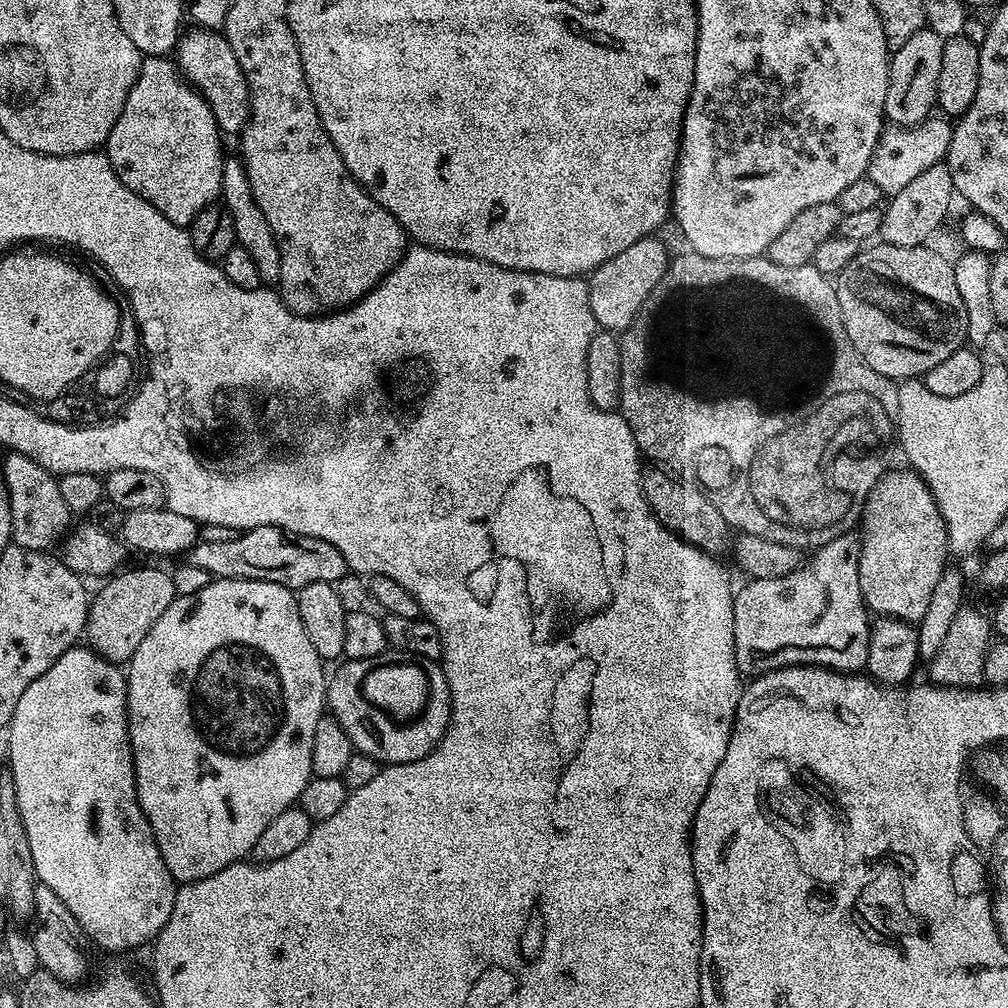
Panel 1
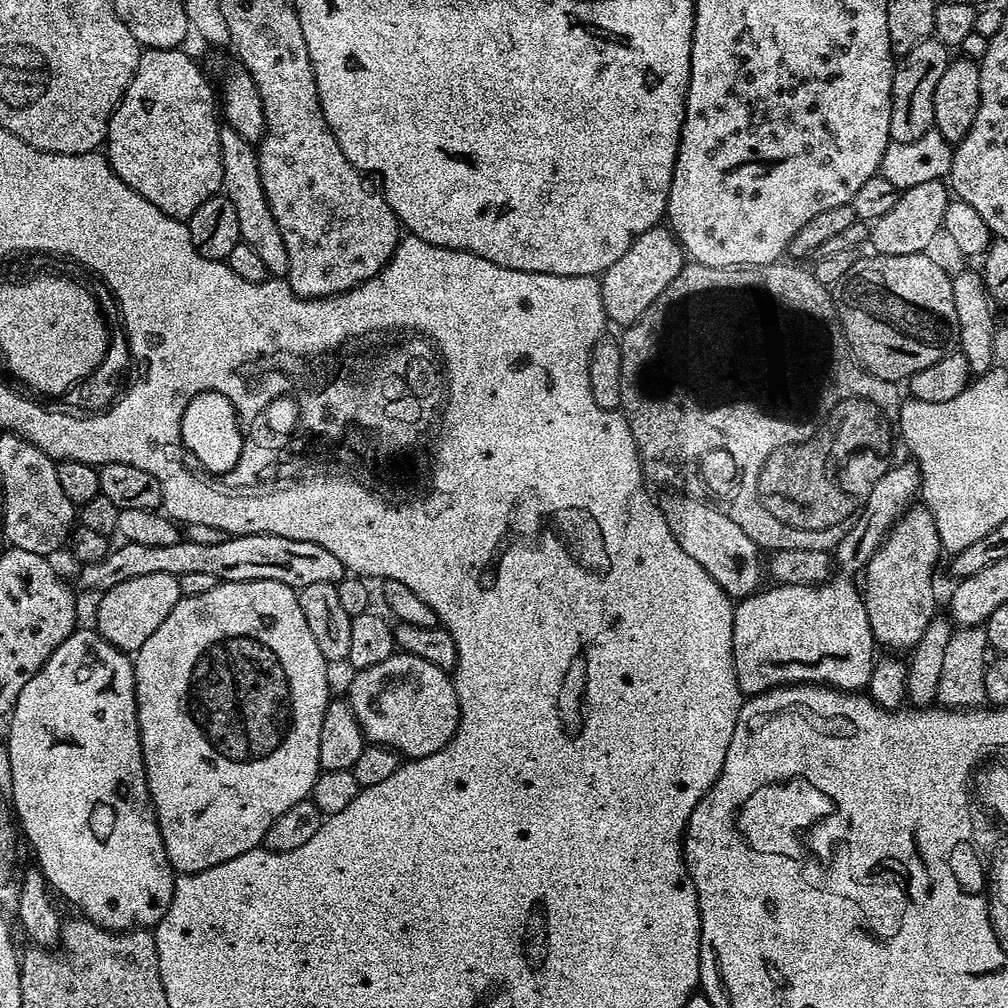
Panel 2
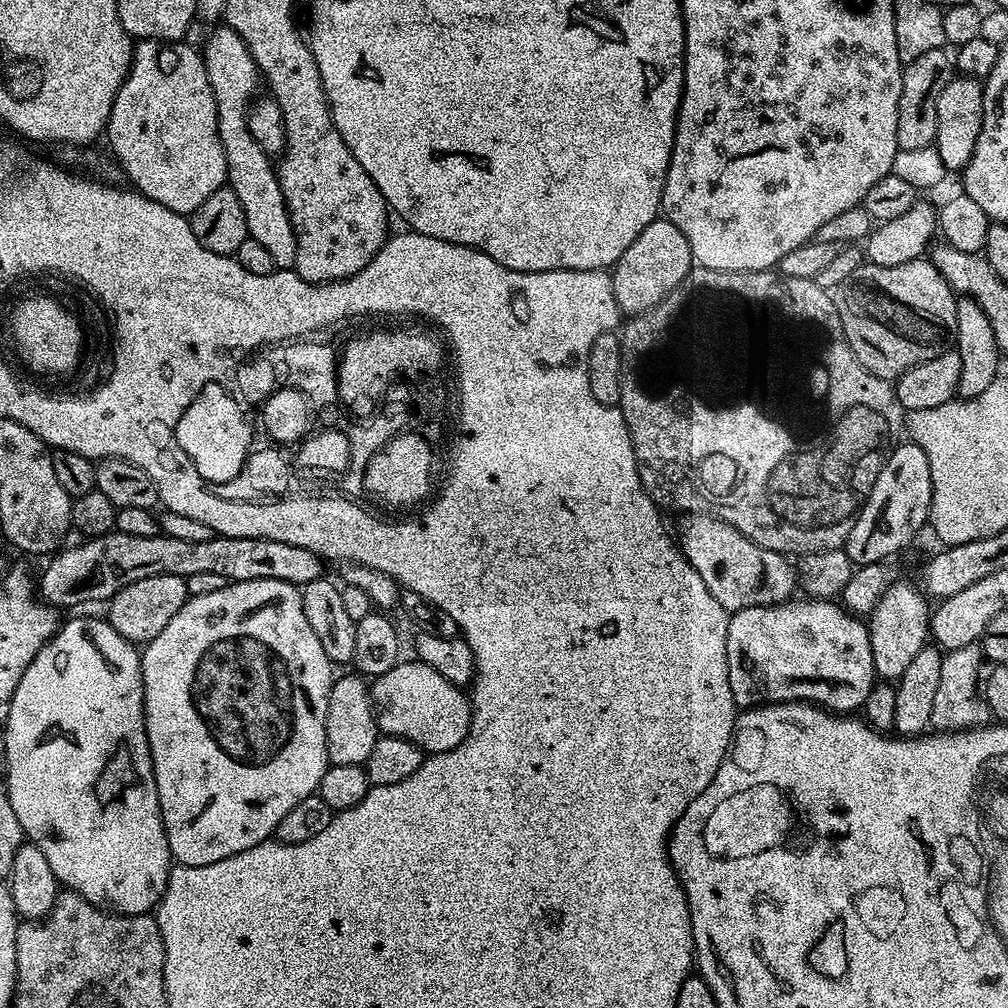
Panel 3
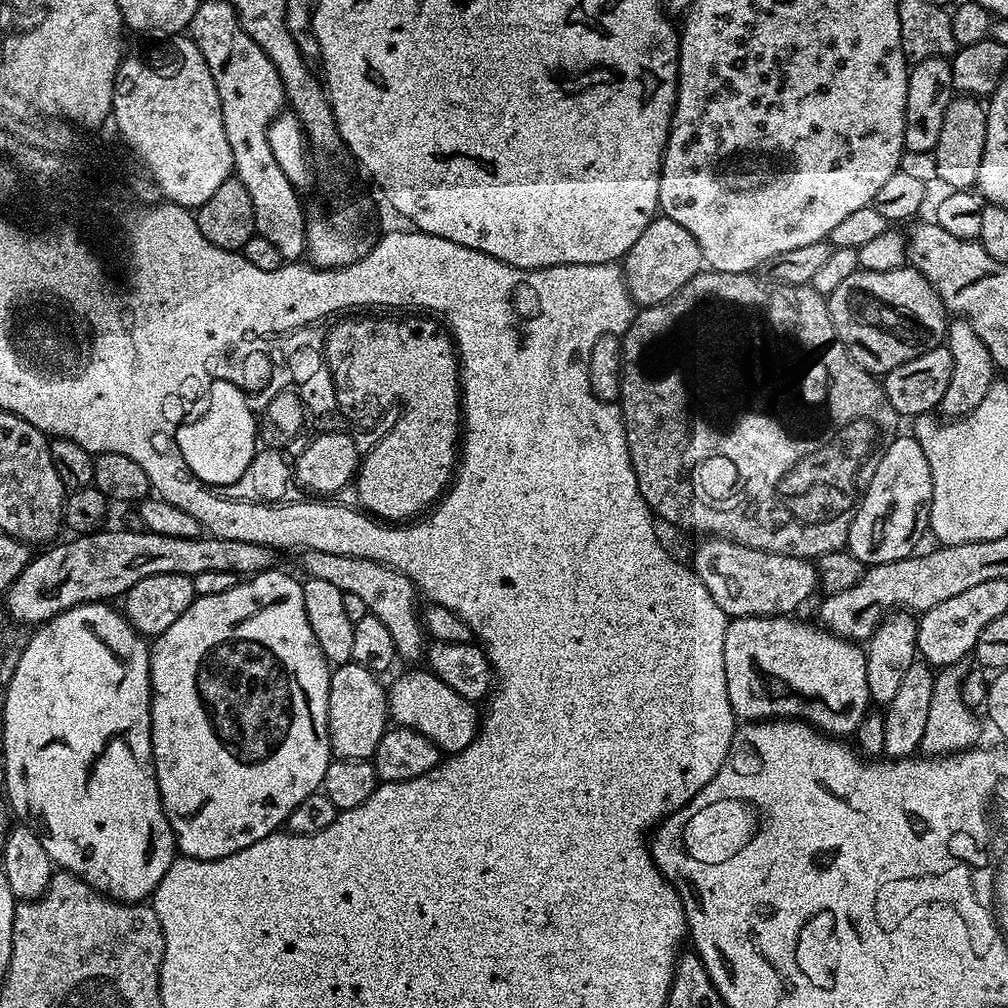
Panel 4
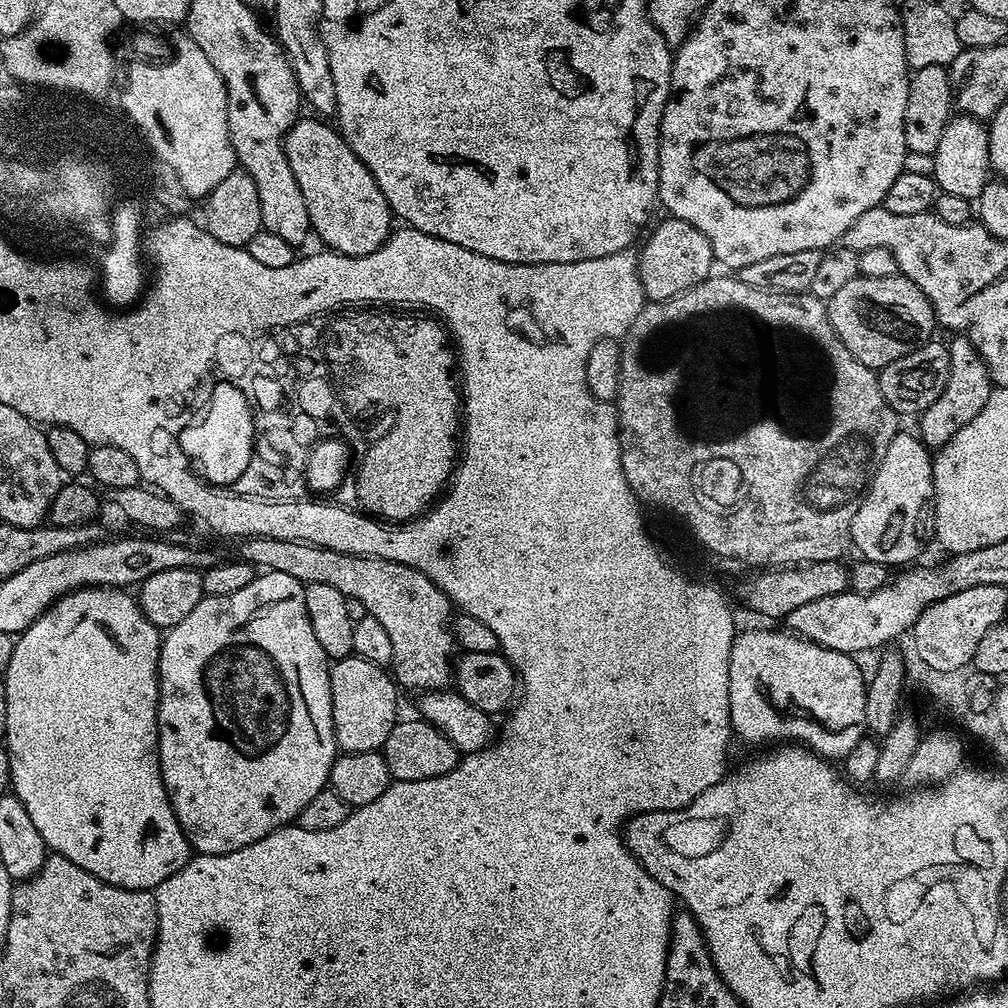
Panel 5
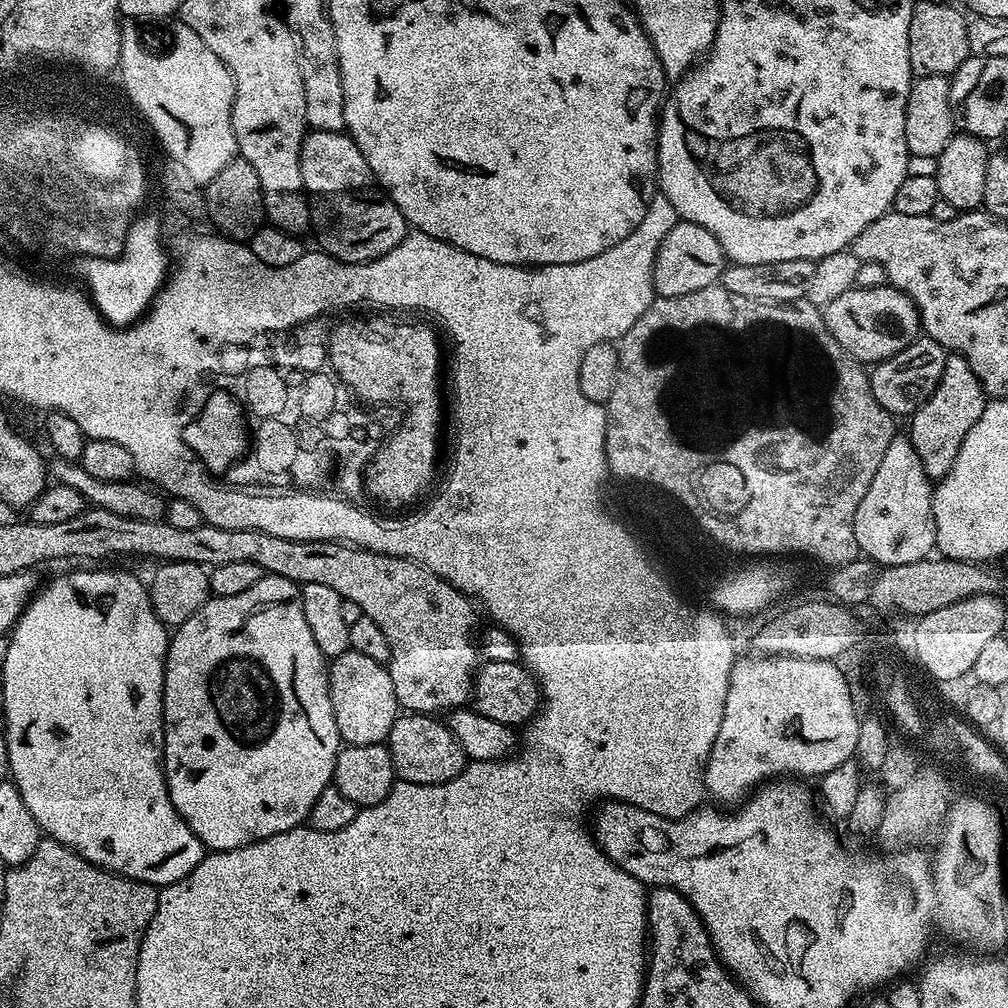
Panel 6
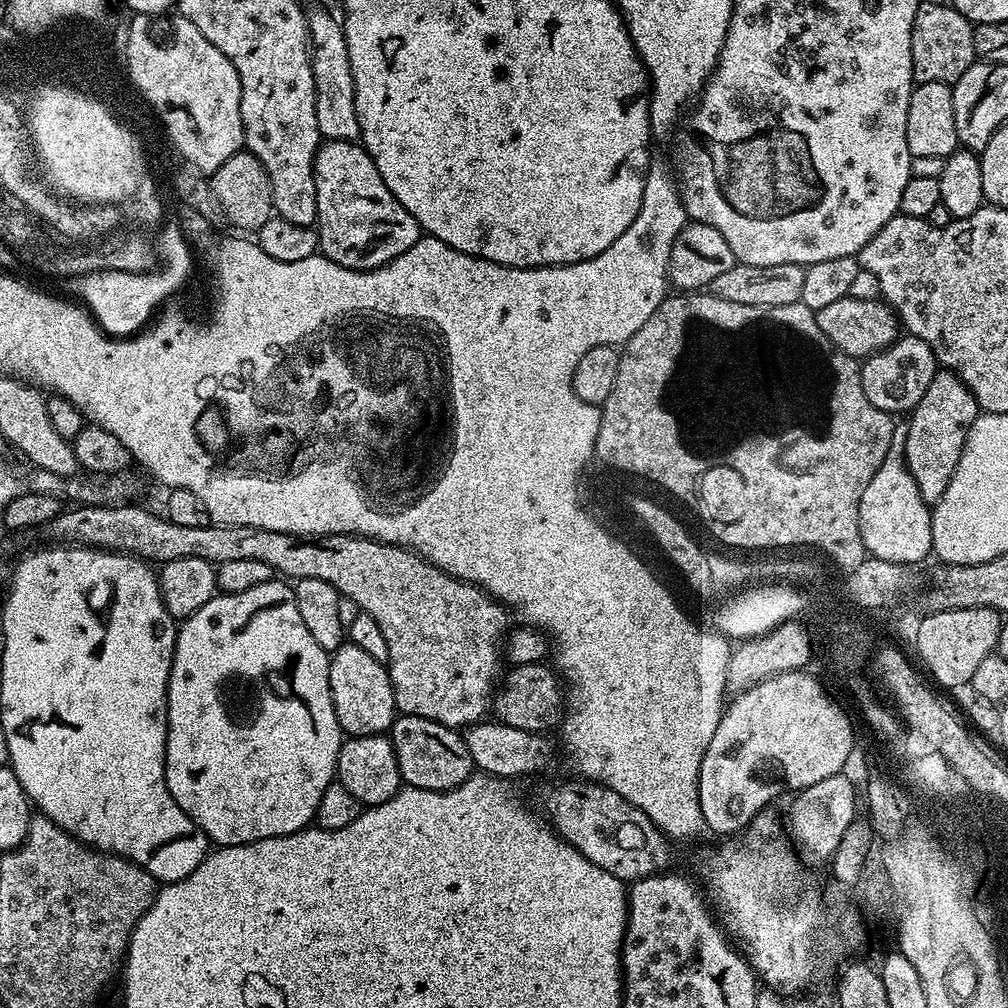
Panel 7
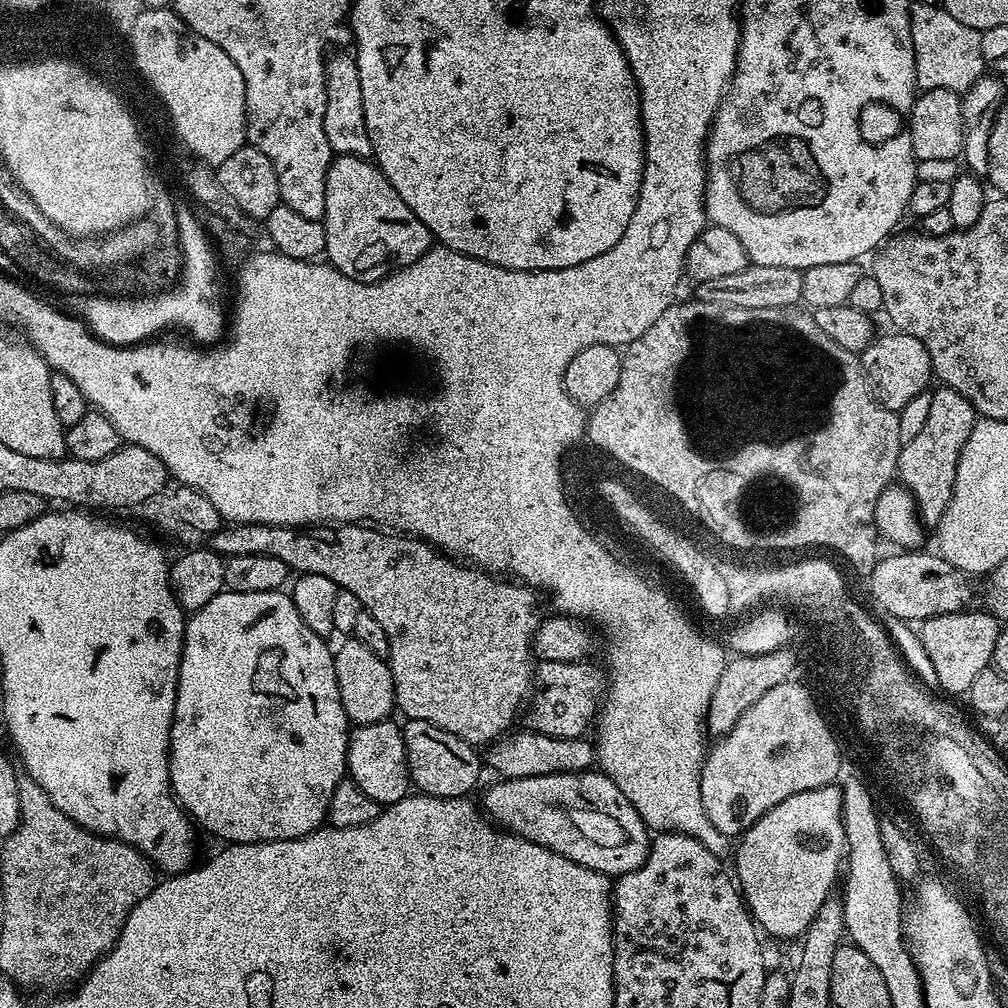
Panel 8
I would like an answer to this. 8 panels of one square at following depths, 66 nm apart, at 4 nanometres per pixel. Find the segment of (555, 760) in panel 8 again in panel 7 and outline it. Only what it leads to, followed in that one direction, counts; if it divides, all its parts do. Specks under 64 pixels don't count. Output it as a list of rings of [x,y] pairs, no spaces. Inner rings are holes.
[[[492,718],[471,725],[463,737],[473,765],[481,773],[501,778],[532,776],[535,772],[544,772],[555,762],[556,748],[558,752],[557,741],[555,744],[551,735],[517,730],[515,726],[506,726]]]

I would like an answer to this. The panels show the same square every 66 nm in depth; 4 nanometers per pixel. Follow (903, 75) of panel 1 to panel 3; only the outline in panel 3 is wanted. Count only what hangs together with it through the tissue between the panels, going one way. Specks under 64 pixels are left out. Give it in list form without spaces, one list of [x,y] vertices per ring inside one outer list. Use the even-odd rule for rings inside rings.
[[[944,48],[926,50],[926,54],[918,54],[910,63],[903,65],[902,94],[898,98],[898,146],[900,150],[922,150],[931,148],[936,143],[936,127],[938,126],[938,94],[942,94],[942,86],[954,79],[954,60],[947,56]]]

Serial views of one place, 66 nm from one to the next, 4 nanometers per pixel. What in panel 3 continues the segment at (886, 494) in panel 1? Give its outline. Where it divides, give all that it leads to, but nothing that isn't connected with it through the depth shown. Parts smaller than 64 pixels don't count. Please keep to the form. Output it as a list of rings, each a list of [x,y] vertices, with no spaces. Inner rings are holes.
[[[906,581],[889,583],[880,594],[880,601],[867,617],[868,637],[874,654],[877,677],[884,682],[899,681],[906,668],[918,652],[930,640],[930,603],[929,597],[919,587]]]

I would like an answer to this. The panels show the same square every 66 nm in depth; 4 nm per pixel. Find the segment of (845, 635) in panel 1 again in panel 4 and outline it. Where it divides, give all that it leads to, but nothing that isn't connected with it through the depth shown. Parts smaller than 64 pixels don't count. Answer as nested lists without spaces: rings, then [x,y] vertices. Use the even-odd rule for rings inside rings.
[[[911,434],[897,435],[890,442],[886,454],[882,454],[882,462],[878,462],[878,470],[874,470],[874,478],[870,478],[870,486],[860,498],[856,513],[848,531],[847,551],[854,554],[866,566],[875,566],[901,560],[917,551],[916,543],[923,538],[928,528],[928,515],[932,505],[932,475],[930,462],[926,462],[926,453]],[[791,615],[786,616],[738,616],[728,621],[726,642],[724,643],[724,661],[726,662],[726,694],[730,698],[730,706],[734,710],[737,721],[763,722],[766,720],[803,720],[806,724],[820,729],[821,732],[833,738],[848,738],[856,731],[865,716],[870,711],[870,697],[868,683],[866,682],[866,652],[859,643],[844,640],[835,636],[819,623],[807,624],[804,620],[792,620]]]

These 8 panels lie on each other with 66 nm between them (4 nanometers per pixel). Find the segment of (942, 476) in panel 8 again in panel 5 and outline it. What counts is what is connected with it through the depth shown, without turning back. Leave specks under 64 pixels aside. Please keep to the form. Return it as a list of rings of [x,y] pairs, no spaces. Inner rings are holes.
[[[956,334],[951,339],[947,341],[950,378],[946,378],[946,390],[942,390],[942,394],[938,394],[938,398],[934,398],[928,409],[918,416],[918,421],[920,420],[918,435],[932,450],[941,448],[949,438],[958,434],[958,430],[962,430],[962,426],[966,426],[966,422],[970,422],[970,418],[974,418],[974,414],[978,414],[978,410],[982,410],[982,406],[986,406],[986,398],[990,398],[994,387],[984,365],[984,359],[968,338]]]

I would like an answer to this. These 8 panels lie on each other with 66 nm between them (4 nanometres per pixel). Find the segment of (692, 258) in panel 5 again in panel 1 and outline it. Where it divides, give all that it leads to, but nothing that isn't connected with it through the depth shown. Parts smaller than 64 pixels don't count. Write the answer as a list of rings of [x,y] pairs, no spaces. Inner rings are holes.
[[[655,235],[644,236],[634,246],[626,246],[622,254],[614,254],[610,262],[602,262],[587,277],[588,301],[597,325],[603,331],[623,334],[636,320],[646,298],[662,282],[670,263],[668,248]]]

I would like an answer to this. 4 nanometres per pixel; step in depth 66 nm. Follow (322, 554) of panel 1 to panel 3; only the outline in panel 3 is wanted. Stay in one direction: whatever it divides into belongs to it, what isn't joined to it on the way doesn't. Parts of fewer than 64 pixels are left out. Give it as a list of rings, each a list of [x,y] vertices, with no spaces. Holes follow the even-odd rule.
[[[113,530],[106,536],[93,536],[80,543],[84,544],[57,551],[47,561],[49,564],[45,566],[44,573],[38,576],[39,595],[60,610],[72,608],[75,604],[88,604],[91,600],[107,602],[130,582],[138,582],[138,578],[154,578],[158,574],[186,578],[190,574],[213,573],[222,574],[222,578],[229,582],[285,580],[303,586],[321,579],[326,567],[325,561],[310,550],[277,540],[213,535],[206,542],[185,542],[163,534],[139,537]]]

